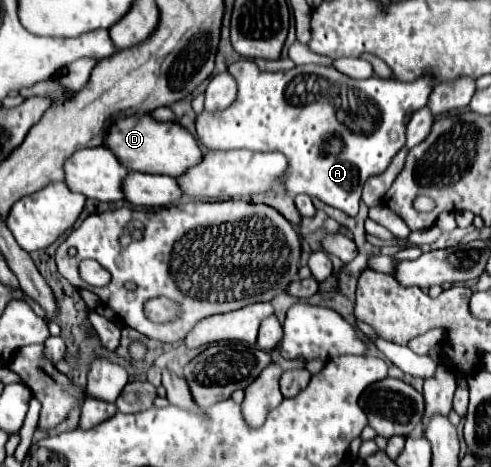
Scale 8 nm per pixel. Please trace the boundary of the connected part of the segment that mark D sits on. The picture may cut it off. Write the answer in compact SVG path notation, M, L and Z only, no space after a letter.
M138 114L124 120L118 120L104 142L118 154L118 160L130 170L146 172L146 174L168 174L182 176L188 168L202 162L202 150L198 140L178 122L156 122L150 114Z

